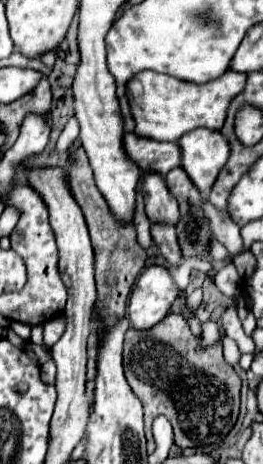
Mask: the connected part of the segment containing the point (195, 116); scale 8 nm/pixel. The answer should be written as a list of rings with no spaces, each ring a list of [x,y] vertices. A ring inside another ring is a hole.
[[[140,71],[126,85],[130,113],[136,123],[134,133],[138,137],[156,139],[156,141],[178,141],[184,133],[198,127],[218,131],[226,119],[230,99],[238,95],[244,89],[244,85],[246,85],[246,75],[236,71],[226,71],[222,77],[202,85],[180,81],[156,71]]]

